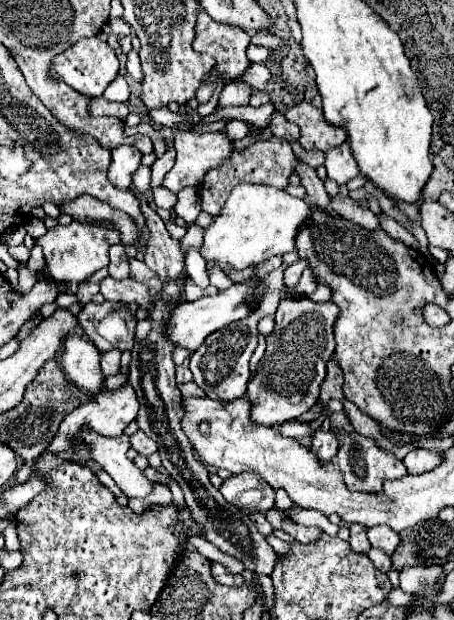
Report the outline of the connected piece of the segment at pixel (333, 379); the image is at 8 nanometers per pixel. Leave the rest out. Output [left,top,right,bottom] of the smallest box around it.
[321,356,343,402]

